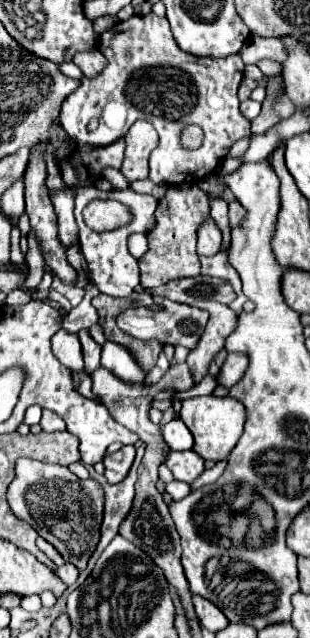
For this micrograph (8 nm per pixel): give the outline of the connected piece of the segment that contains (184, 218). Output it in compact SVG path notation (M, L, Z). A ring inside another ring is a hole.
M183 184L183 186L169 186L165 196L159 200L155 210L155 226L147 232L149 250L141 256L141 286L155 288L163 286L177 278L197 276L201 272L201 262L195 252L197 240L197 226L209 214L209 200L205 192L197 184Z

